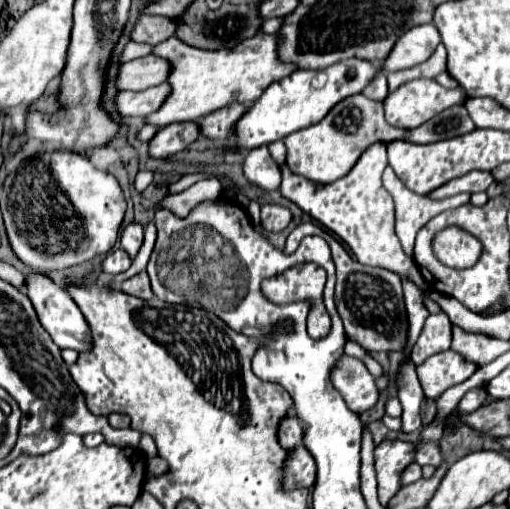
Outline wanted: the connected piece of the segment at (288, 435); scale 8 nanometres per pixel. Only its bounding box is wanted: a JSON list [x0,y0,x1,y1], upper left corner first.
[278,416,304,450]

